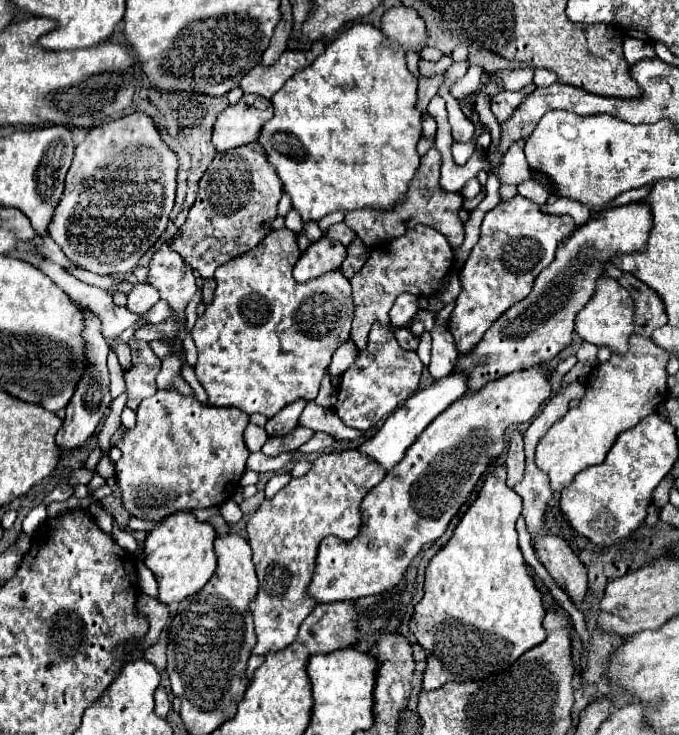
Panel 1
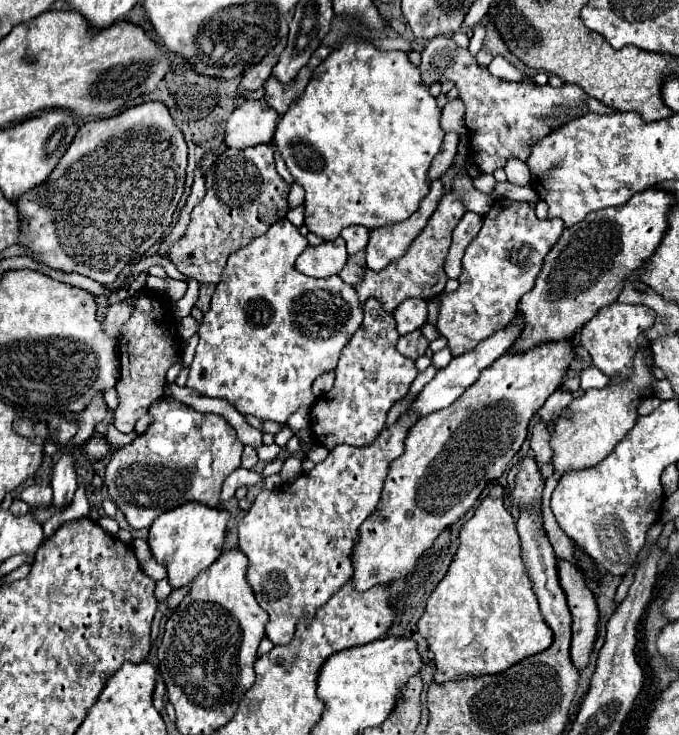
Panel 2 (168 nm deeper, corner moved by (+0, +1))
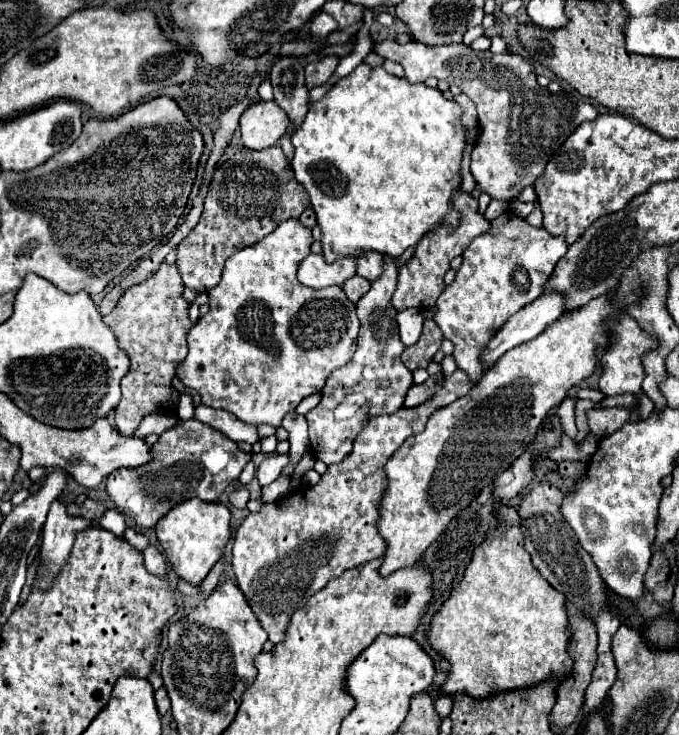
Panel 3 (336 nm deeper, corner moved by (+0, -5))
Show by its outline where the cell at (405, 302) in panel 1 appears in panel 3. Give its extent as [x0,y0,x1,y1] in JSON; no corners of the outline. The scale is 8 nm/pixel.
[397,309,425,347]

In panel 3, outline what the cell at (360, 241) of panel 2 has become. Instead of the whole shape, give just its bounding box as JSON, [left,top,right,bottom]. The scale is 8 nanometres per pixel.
[353,251,381,281]

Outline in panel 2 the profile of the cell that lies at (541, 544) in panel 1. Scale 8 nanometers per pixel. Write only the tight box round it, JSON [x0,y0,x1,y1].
[557,561,599,671]

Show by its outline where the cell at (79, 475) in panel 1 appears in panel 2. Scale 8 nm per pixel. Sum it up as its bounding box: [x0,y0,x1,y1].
[113,289,181,433]

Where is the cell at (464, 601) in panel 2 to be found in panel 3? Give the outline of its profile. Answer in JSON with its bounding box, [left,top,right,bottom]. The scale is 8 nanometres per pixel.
[425,505,571,697]

